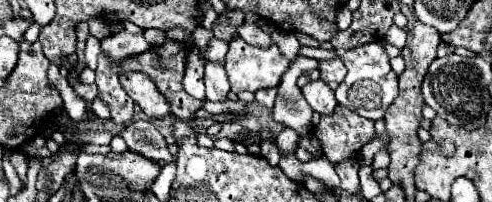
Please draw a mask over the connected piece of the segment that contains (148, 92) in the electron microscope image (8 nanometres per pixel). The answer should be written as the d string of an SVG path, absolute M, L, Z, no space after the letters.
M123 73L121 85L147 117L161 119L165 115L171 115L171 105L167 103L167 99L163 99L163 93L155 87L155 83L151 83L151 79L147 79L147 75Z

